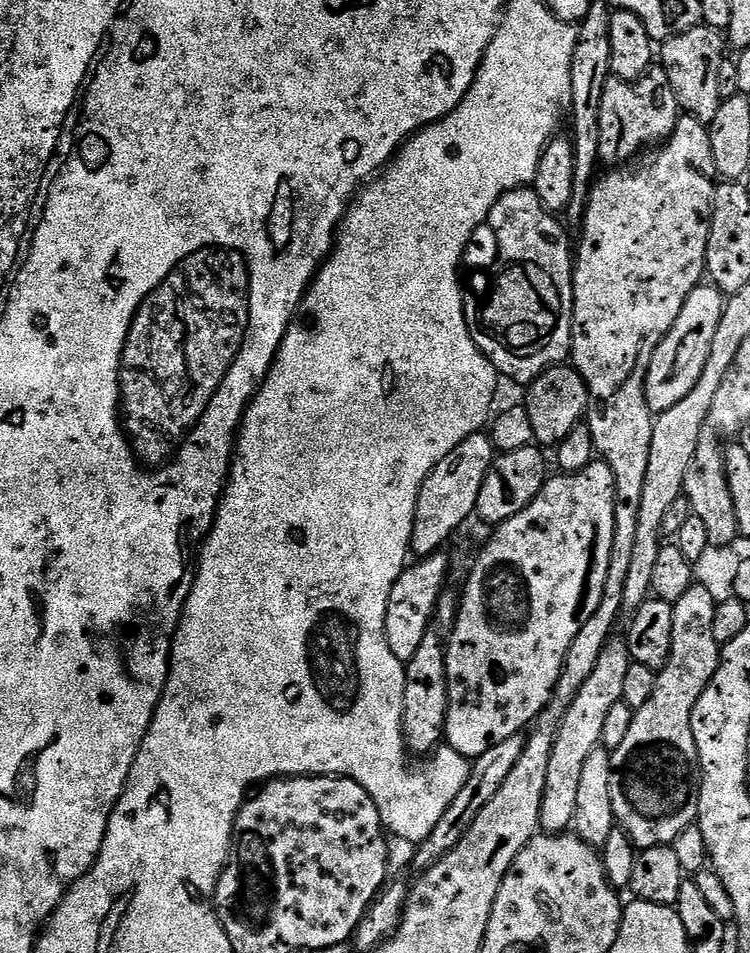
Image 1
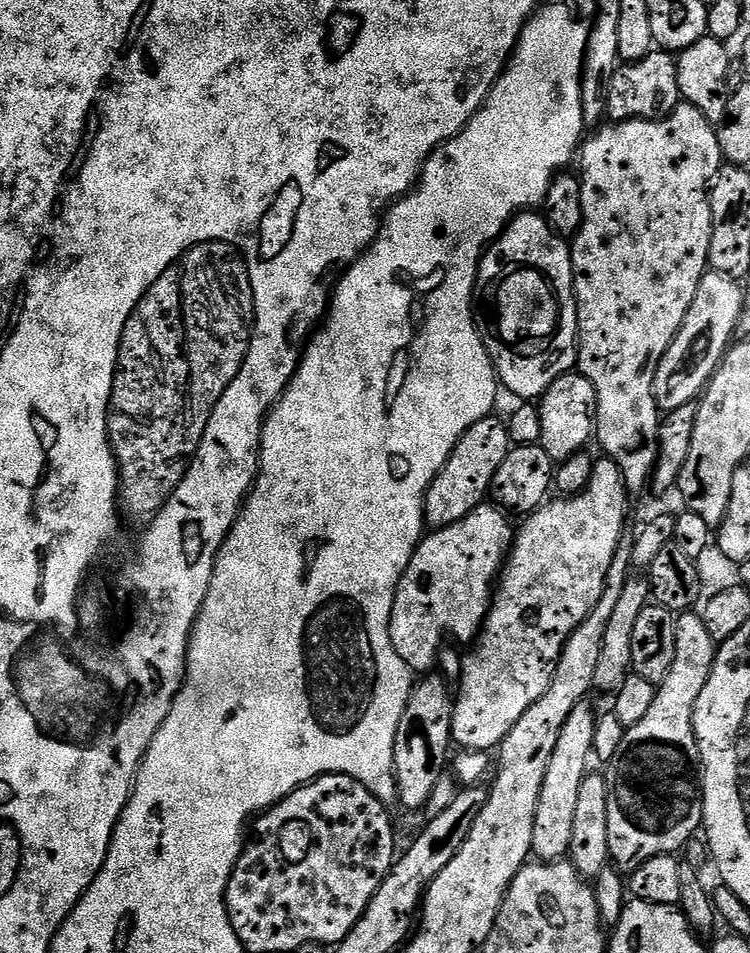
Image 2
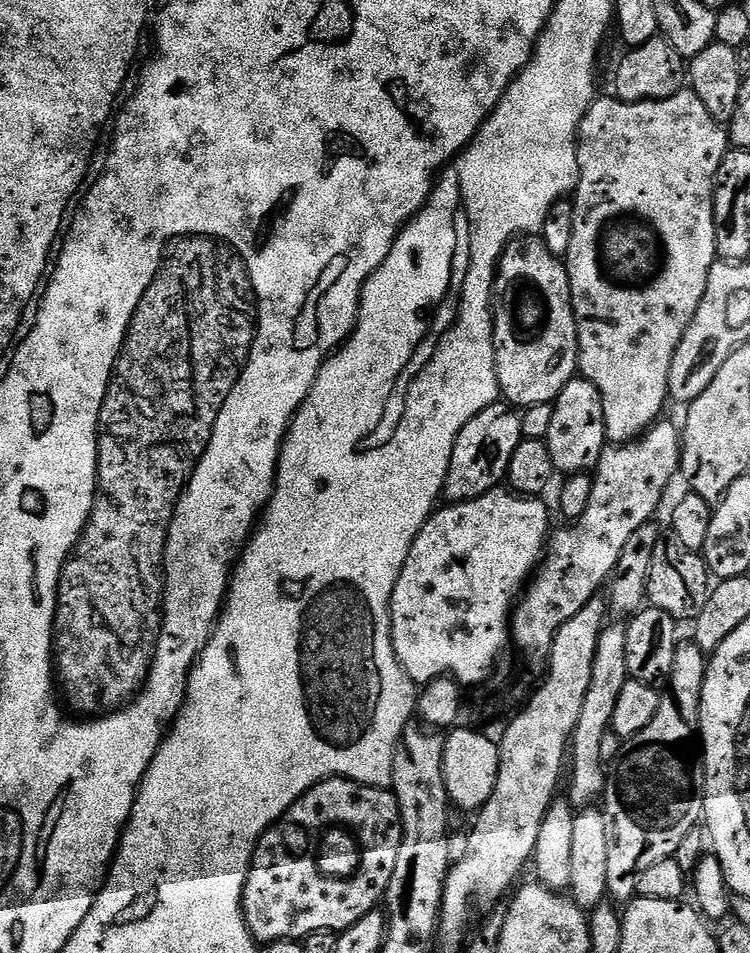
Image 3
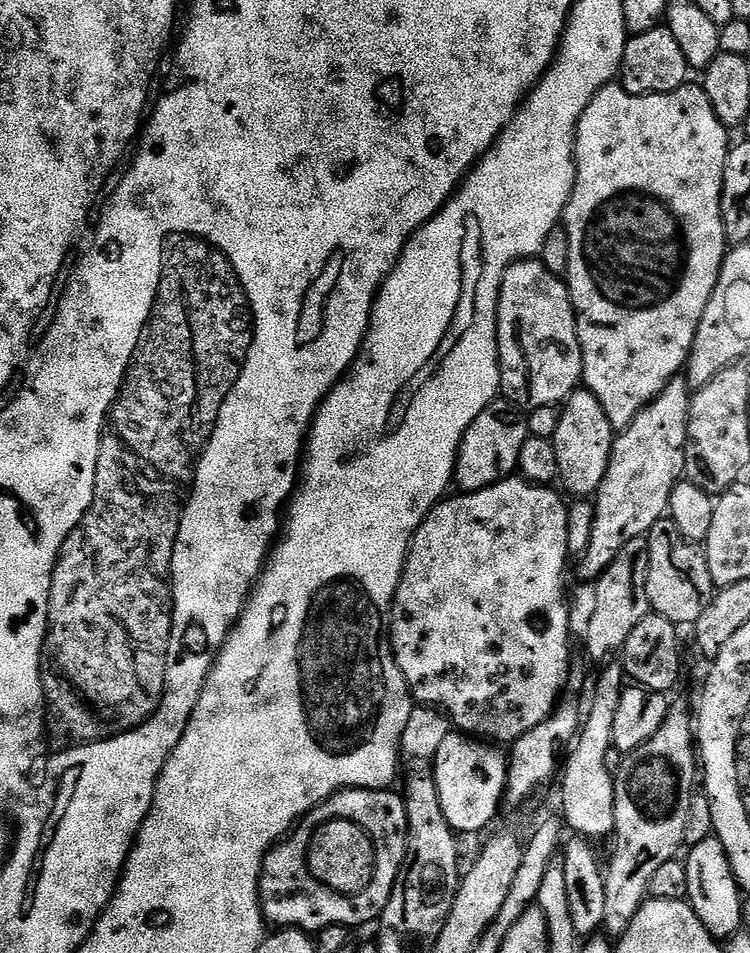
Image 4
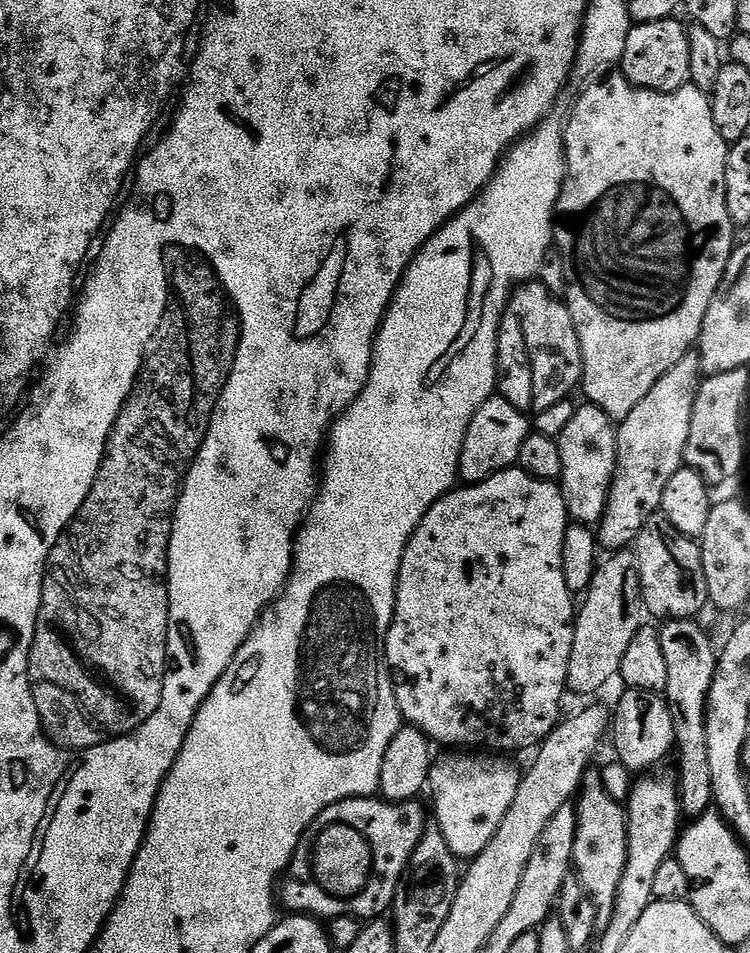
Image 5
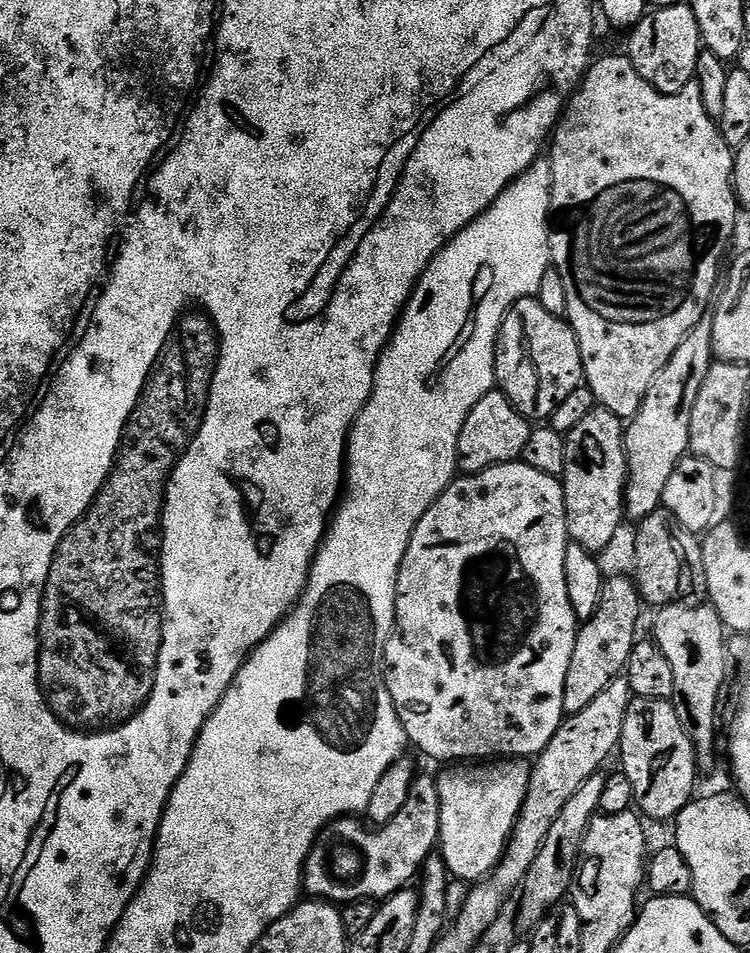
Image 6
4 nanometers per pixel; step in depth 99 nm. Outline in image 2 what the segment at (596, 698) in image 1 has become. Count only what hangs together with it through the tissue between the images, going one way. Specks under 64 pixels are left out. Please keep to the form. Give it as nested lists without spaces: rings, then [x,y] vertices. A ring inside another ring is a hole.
[[[582,702],[570,710],[570,718],[566,718],[566,726],[562,726],[562,734],[558,734],[558,742],[554,745],[554,755],[546,766],[546,778],[542,778],[542,791],[538,794],[538,810],[534,814],[534,838],[532,839],[532,856],[540,862],[560,862],[568,856],[570,837],[574,830],[574,813],[578,803],[578,789],[582,787],[584,777],[589,775],[588,756],[593,755],[594,730],[598,712],[591,708],[591,703]]]

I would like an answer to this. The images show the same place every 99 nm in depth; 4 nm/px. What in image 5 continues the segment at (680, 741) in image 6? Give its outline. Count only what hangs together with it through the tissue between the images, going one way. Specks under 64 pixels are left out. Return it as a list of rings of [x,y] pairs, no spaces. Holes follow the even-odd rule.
[[[634,690],[621,691],[620,701],[612,712],[610,744],[616,747],[615,759],[625,764],[633,774],[644,774],[655,764],[673,755],[676,747],[674,738],[674,722],[670,718],[667,699],[659,692]]]

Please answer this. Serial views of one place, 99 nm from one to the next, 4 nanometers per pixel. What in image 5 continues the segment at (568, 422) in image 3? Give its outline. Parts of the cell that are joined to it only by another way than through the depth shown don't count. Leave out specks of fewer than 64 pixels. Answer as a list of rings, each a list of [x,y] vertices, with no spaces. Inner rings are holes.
[[[590,403],[577,407],[574,418],[560,435],[562,474],[558,487],[569,517],[577,524],[599,525],[604,516],[612,479],[616,473],[617,425],[601,408]]]

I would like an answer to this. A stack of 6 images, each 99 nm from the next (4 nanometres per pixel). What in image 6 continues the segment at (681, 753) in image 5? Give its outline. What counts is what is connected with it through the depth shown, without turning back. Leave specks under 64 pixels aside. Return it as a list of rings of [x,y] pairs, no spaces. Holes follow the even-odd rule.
[[[705,602],[698,606],[682,606],[671,604],[659,609],[656,615],[656,636],[654,642],[666,654],[666,662],[670,662],[670,670],[674,674],[674,690],[672,704],[678,714],[678,722],[682,722],[682,730],[690,738],[690,742],[696,751],[696,767],[701,773],[708,772],[712,768],[712,751],[716,748],[716,707],[720,704],[720,691],[724,688],[724,679],[728,676],[728,664],[730,665],[730,648],[724,644],[726,629],[722,618],[712,605]]]

